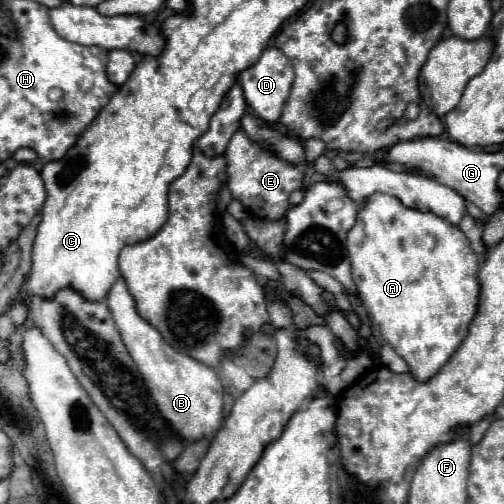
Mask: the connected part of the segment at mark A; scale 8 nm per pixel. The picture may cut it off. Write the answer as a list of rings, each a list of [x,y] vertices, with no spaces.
[[[372,194],[366,206],[358,208],[356,224],[348,230],[348,254],[352,264],[352,280],[358,296],[378,326],[380,336],[406,360],[410,374],[418,380],[434,376],[450,354],[466,338],[466,326],[478,310],[478,266],[480,256],[472,250],[462,230],[430,212],[410,210],[390,194]]]

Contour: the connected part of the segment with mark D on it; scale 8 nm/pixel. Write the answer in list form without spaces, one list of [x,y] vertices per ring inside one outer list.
[[[266,48],[260,56],[260,60],[244,70],[240,76],[240,86],[244,90],[244,98],[248,102],[248,106],[252,108],[252,112],[264,120],[264,122],[278,122],[280,114],[282,114],[282,106],[284,106],[284,100],[288,98],[290,94],[290,88],[292,88],[292,82],[294,82],[294,68],[292,68],[292,62],[290,58],[286,58],[286,54],[282,54],[278,48]]]

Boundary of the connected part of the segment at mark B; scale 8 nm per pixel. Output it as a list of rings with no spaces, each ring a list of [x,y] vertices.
[[[118,278],[118,282],[108,292],[106,304],[162,418],[166,418],[166,422],[170,422],[170,426],[174,426],[174,430],[178,430],[178,434],[182,434],[186,442],[196,442],[198,438],[214,438],[224,420],[224,390],[216,370],[172,348],[156,328],[152,328],[144,318],[140,318],[134,306],[134,298],[130,296],[122,278]]]

